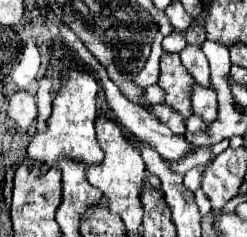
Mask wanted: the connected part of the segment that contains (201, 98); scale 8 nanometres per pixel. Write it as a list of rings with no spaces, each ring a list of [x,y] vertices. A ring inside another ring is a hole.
[[[196,85],[192,99],[194,99],[194,113],[196,115],[202,115],[202,119],[206,123],[216,121],[216,117],[218,117],[218,95],[214,91],[204,89],[202,85]]]

